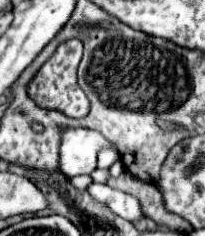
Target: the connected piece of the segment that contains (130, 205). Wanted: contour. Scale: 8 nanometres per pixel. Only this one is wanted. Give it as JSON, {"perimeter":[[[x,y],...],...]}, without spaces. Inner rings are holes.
{"perimeter":[[[91,184],[87,190],[91,196],[95,196],[95,200],[109,206],[111,212],[115,212],[121,218],[137,220],[143,216],[137,198],[131,194],[125,194],[121,190],[113,190],[111,186],[105,186],[105,184]]]}

